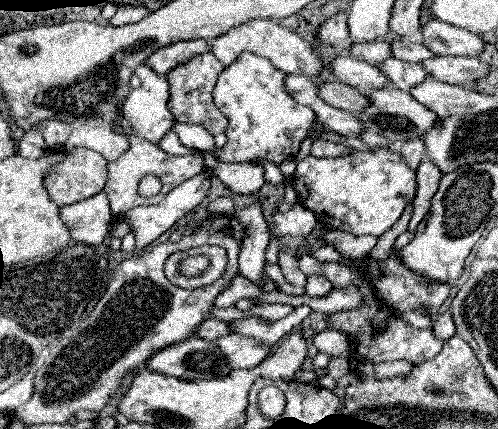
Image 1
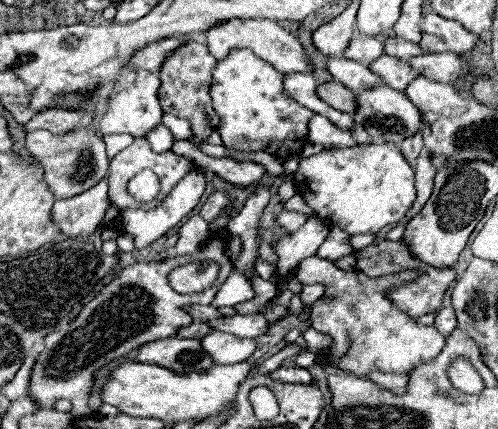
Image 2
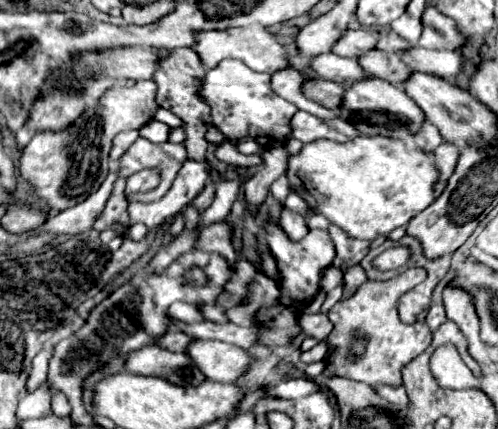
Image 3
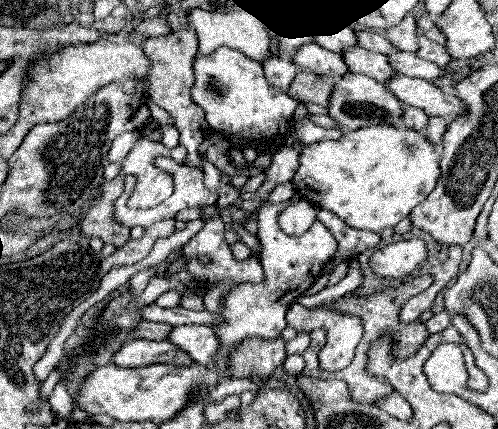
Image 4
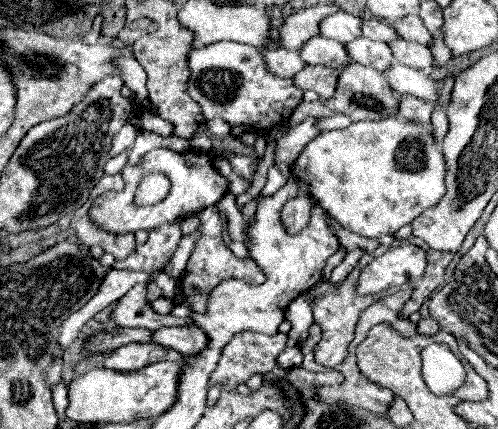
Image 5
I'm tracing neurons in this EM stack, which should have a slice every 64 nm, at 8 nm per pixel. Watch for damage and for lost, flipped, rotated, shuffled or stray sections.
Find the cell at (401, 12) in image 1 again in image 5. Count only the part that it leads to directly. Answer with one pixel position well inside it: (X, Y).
(411, 29)

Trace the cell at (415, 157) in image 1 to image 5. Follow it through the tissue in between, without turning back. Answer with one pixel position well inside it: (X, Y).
(410, 108)

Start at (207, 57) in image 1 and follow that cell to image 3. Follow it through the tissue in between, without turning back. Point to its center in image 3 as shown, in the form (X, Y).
(179, 75)

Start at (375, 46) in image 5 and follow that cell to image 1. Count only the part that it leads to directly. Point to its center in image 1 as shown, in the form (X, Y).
(405, 75)

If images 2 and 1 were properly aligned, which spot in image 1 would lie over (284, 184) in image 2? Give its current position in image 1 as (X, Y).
(284, 185)

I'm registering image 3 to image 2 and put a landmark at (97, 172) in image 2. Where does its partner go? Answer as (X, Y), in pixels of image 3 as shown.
(100, 176)

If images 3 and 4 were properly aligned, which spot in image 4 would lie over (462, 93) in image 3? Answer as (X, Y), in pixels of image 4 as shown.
(453, 95)

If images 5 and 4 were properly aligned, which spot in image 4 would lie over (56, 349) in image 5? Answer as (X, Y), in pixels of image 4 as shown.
(57, 342)

